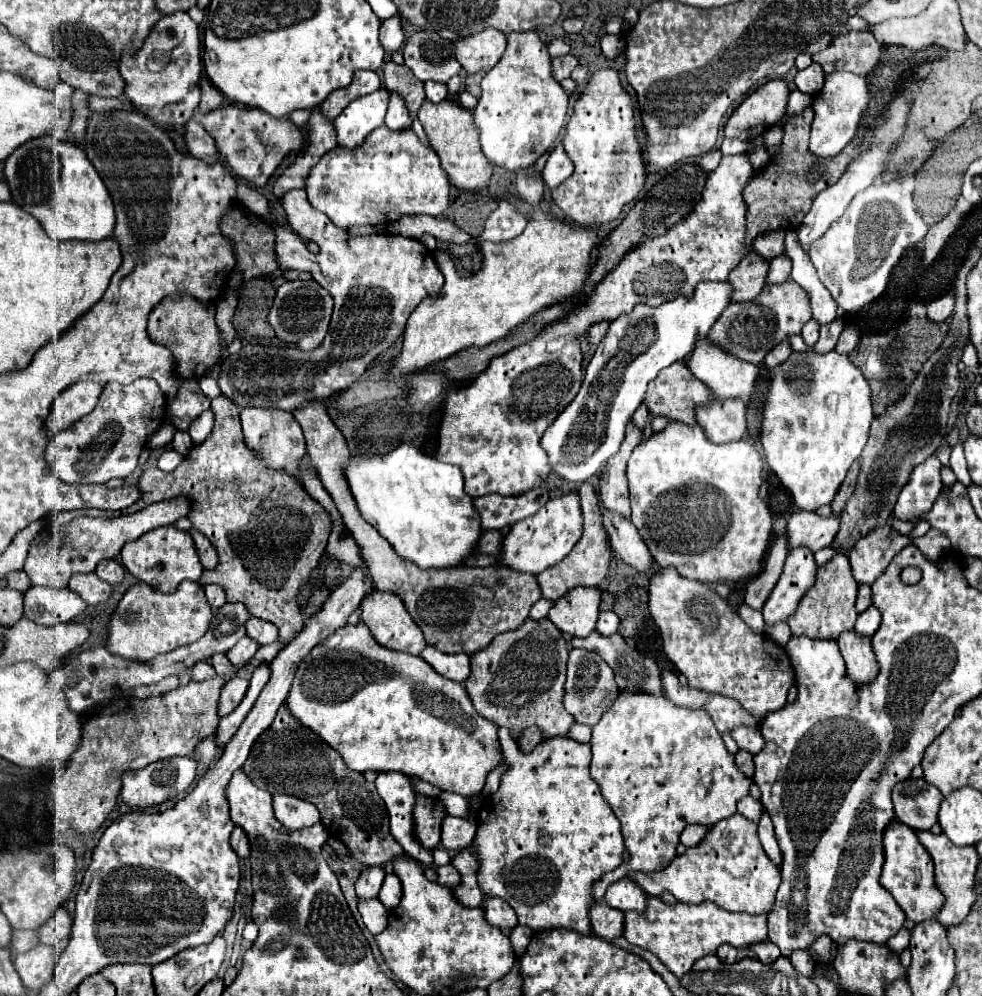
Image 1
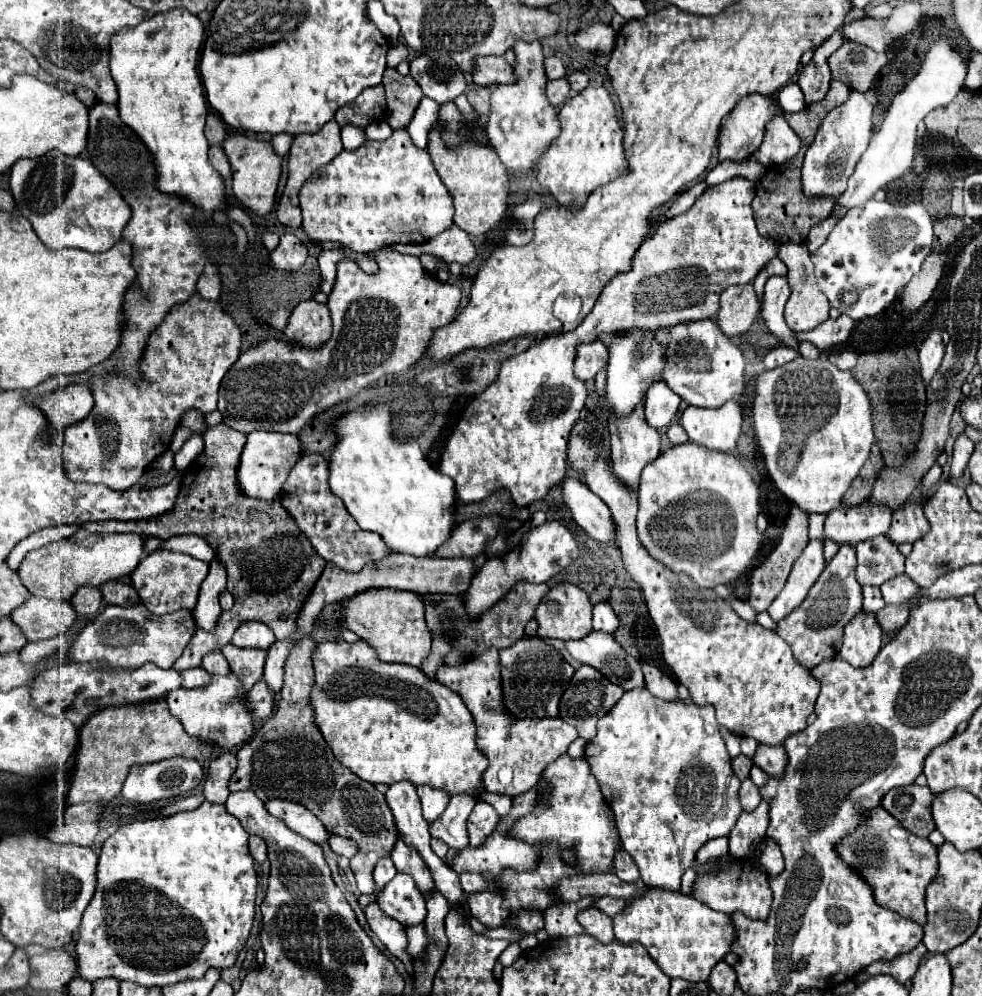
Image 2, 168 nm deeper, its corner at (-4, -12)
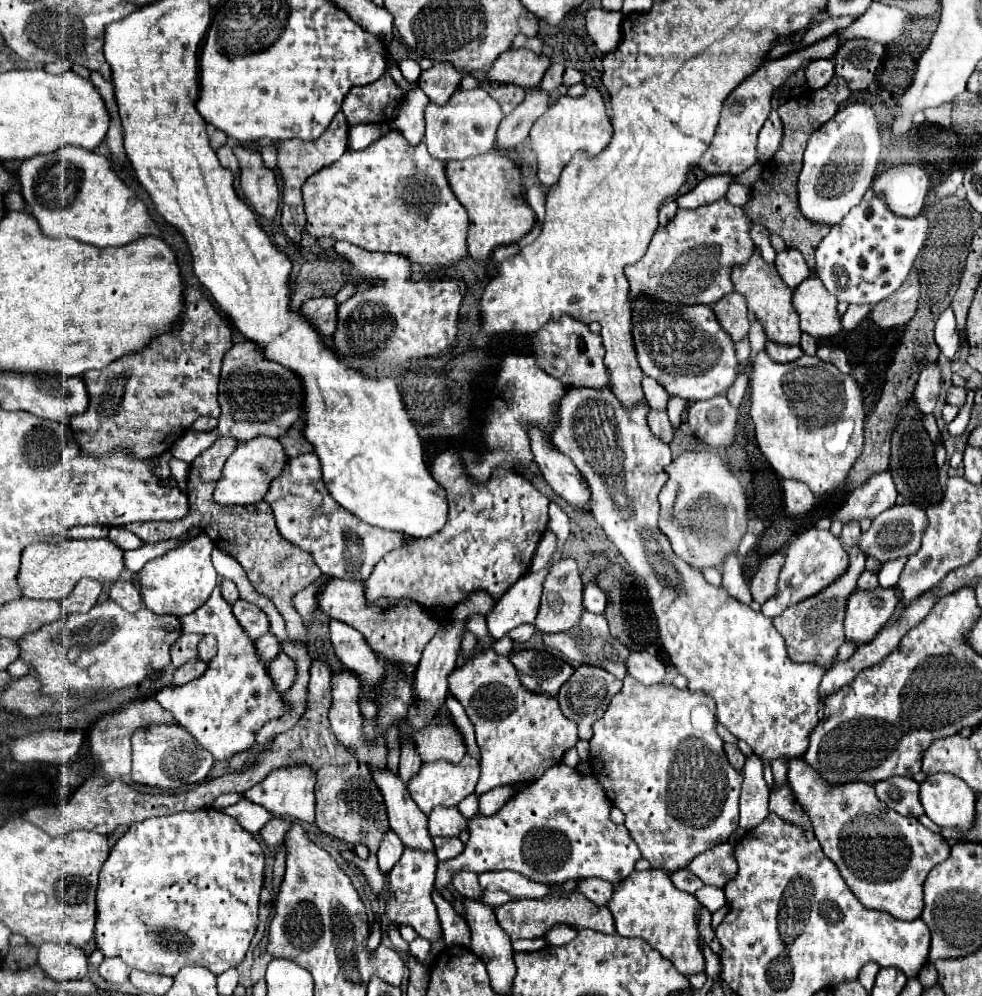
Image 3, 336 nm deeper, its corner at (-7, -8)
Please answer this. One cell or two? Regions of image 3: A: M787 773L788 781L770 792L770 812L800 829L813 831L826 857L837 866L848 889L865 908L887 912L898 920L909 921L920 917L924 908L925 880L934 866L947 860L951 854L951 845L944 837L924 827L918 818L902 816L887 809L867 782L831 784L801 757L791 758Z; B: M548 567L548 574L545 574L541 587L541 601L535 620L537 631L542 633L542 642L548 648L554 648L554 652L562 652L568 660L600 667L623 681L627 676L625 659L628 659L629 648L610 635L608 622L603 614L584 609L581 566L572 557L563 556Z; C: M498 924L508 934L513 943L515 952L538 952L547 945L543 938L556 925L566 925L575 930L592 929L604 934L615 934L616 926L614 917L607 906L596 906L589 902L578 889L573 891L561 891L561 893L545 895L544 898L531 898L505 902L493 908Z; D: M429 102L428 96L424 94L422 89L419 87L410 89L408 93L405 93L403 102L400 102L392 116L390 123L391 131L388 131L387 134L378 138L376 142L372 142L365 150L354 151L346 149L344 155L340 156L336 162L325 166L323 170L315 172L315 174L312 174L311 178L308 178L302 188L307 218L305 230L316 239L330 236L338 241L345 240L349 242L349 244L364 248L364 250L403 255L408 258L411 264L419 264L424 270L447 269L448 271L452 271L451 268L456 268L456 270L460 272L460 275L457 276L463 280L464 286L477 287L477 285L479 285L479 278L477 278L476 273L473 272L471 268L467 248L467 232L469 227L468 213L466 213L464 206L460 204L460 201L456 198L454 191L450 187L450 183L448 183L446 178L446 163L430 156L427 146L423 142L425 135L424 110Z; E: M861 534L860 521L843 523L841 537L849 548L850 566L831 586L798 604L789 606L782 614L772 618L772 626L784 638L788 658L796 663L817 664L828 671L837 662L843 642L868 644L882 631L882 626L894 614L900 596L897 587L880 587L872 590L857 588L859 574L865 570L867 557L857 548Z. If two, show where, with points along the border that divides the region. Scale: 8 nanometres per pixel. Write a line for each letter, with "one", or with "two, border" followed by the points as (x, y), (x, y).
A: two, border (788, 780), (788, 786), (806, 810), (813, 830)
B: two, border (584, 609), (576, 623), (568, 629), (542, 633)
C: two, border (542, 937), (520, 938), (512, 942)
D: two, border (391, 129), (395, 129), (409, 145), (415, 145), (422, 141)
E: two, border (857, 589), (854, 589), (848, 595), (844, 603), (842, 624), (846, 640)

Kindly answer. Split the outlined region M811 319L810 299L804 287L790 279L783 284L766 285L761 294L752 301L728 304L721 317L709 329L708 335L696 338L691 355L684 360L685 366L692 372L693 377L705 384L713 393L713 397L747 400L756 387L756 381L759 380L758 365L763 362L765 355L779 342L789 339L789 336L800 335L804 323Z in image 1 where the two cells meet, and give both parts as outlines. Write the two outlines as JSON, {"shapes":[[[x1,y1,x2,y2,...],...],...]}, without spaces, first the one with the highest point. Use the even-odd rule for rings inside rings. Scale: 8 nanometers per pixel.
{"shapes":[[[788,280,783,284,766,285,752,301,730,303,709,329,708,338,727,352,759,365,765,355,789,336,800,335,804,323,812,319,809,295,804,287]],[[708,335,696,338,696,345,691,355,684,361,685,366,692,372,693,377,701,380,705,384,705,387,713,393,713,397,747,400,756,387,756,381,759,380,758,365,746,362,746,360,737,359,737,356,727,352,721,346,716,345,715,342,712,342,708,338]]]}

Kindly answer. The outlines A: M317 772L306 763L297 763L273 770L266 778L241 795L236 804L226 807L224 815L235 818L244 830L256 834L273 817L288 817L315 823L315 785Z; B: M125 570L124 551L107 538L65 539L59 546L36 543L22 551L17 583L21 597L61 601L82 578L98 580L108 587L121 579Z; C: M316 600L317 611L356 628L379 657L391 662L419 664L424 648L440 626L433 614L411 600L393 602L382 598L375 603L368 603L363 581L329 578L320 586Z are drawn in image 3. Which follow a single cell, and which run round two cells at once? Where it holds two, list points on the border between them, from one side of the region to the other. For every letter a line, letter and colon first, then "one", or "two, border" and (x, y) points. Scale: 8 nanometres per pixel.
A: two, border (241, 797), (261, 805), (273, 816)
B: one
C: one

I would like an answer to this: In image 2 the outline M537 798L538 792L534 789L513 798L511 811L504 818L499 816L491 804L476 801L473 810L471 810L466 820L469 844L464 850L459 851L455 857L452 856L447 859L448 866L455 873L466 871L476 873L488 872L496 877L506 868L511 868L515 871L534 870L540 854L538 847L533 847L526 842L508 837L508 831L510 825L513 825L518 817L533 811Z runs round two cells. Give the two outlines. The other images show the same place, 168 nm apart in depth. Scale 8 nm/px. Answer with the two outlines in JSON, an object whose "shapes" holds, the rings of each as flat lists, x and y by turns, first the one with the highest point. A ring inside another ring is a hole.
{"shapes":[[[534,789,528,790,528,792,513,798,511,811,504,816,504,818,501,817,497,828,495,828,494,833,489,836,485,844,480,848,471,848,467,845,467,847,459,851,455,857,452,856,447,859,448,866,454,870,455,873,463,873,466,871,476,873,488,872,496,877,506,868,511,868,515,871,534,870,540,854,538,847,533,847,526,842,508,837,508,831,510,825,513,825,518,817,533,811,537,798,538,792]],[[476,801,466,820,466,828,471,848,480,848,485,844,489,836,494,833,501,817,491,804]]]}

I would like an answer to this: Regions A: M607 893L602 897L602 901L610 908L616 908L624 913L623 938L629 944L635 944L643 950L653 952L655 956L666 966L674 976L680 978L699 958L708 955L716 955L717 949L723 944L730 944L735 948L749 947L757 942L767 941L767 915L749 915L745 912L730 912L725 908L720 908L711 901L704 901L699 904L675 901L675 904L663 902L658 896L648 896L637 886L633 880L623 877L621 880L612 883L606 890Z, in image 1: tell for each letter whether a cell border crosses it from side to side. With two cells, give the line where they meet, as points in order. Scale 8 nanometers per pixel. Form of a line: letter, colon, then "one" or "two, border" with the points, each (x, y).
A: two, border (648, 896), (644, 909), (623, 912)

